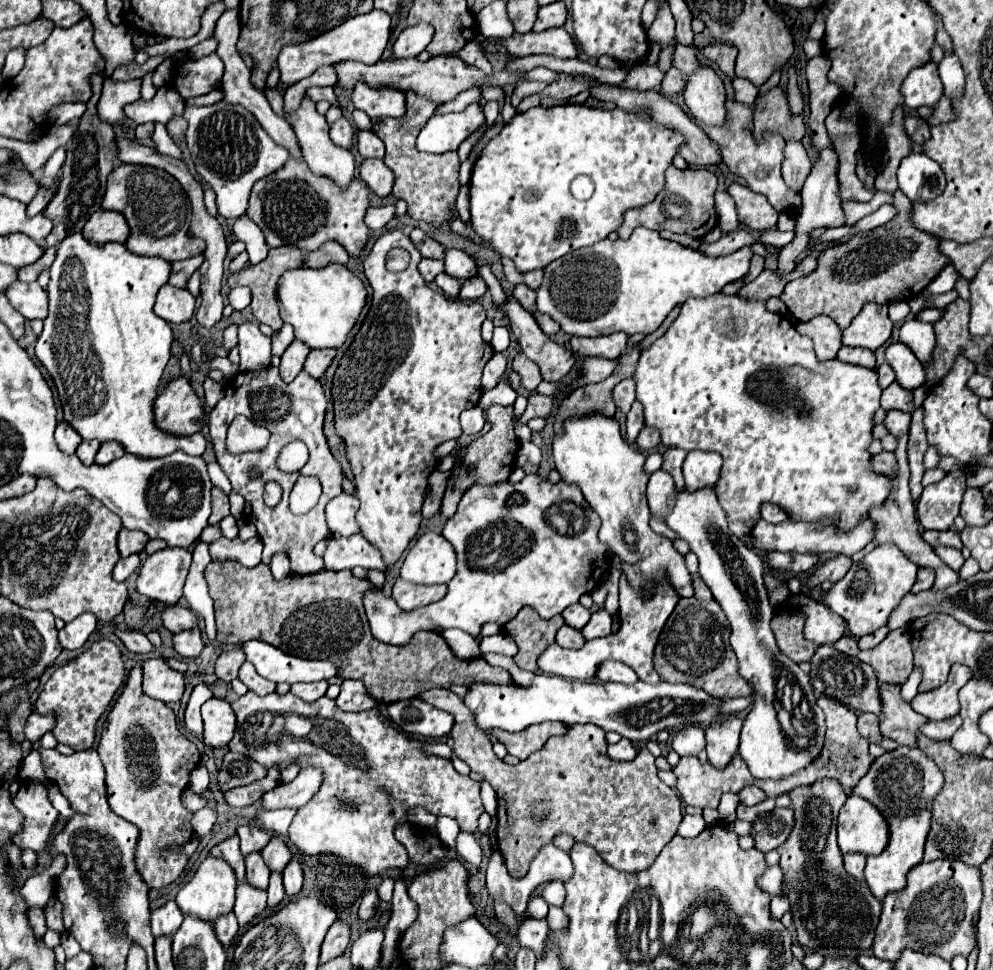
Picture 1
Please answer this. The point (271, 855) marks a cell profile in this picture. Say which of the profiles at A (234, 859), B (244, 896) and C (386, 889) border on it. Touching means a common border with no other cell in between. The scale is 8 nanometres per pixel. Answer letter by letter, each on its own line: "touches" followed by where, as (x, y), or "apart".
A: apart
B: apart
C: apart

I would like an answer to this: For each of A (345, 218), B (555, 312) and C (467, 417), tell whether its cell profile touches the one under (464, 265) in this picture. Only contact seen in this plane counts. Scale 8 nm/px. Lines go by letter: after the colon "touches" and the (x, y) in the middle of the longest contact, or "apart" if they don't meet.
A: apart
B: apart
C: apart

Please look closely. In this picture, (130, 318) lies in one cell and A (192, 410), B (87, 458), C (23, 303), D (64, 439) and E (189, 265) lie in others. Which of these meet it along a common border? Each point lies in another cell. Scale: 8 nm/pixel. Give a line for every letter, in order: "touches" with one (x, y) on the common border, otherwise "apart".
A: touches (162, 428)
B: touches (92, 439)
C: touches (47, 305)
D: touches (73, 428)
E: touches (170, 272)

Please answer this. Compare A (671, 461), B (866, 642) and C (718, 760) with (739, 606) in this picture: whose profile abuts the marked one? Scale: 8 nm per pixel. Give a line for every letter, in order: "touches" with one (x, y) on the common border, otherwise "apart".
A: touches (673, 481)
B: apart
C: touches (739, 736)

